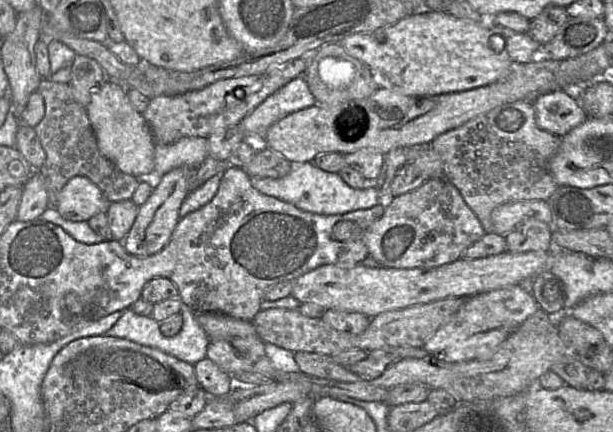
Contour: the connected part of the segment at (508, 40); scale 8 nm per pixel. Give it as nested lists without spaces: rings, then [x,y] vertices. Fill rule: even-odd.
[[[493,25],[491,34],[503,38],[504,49],[514,63],[528,63],[540,56],[541,45],[527,34],[516,33],[500,25]]]

